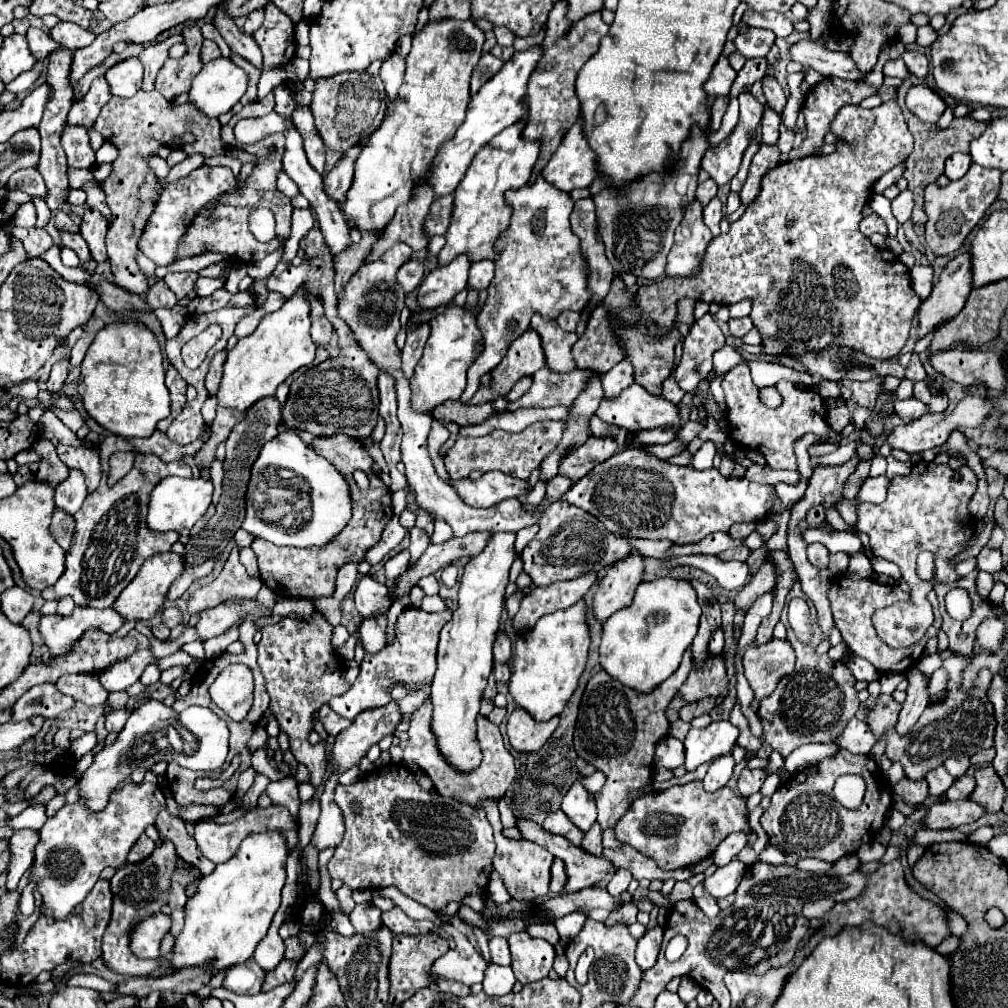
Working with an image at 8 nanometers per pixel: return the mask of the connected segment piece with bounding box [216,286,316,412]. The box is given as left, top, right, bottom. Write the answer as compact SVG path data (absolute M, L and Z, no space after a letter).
M300 286L280 310L266 314L260 320L258 328L252 334L240 338L238 344L228 352L228 358L224 362L222 384L216 394L218 406L228 406L244 412L256 400L274 394L276 388L298 368L310 366L314 356L316 344L310 338L308 288Z

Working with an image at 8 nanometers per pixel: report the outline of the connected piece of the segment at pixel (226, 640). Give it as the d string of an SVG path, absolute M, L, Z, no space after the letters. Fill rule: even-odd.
M235 624L220 636L206 640L203 643L205 655L208 660L213 658L213 656L222 655L230 644L239 639L239 625Z

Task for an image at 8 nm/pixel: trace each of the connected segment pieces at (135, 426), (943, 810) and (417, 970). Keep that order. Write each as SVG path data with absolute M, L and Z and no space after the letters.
M114 322L104 326L90 344L82 360L82 376L78 382L80 398L86 412L106 430L124 438L146 438L156 430L156 424L170 416L170 392L164 384L162 352L156 334L140 322Z
M944 800L938 804L932 804L928 810L928 816L924 818L924 824L928 828L956 828L960 824L970 824L986 814L984 806L976 806L974 800Z
M430 932L420 936L394 936L392 962L390 962L390 1004L408 1000L416 990L428 986L428 966L448 952L448 940Z

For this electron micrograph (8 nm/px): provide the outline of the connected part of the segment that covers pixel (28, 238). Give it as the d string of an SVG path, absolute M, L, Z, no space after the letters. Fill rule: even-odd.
M14 226L12 228L12 236L18 238L24 244L28 256L40 256L40 254L44 254L44 250L54 246L54 240L42 228L20 228L20 226Z

